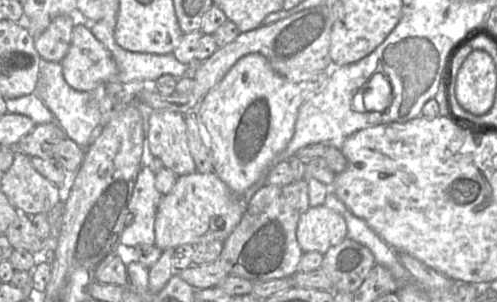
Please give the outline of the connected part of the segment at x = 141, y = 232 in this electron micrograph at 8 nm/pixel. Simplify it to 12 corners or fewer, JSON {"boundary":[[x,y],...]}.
{"boundary":[[141,166],[121,237],[123,246],[155,245],[162,194]]}

